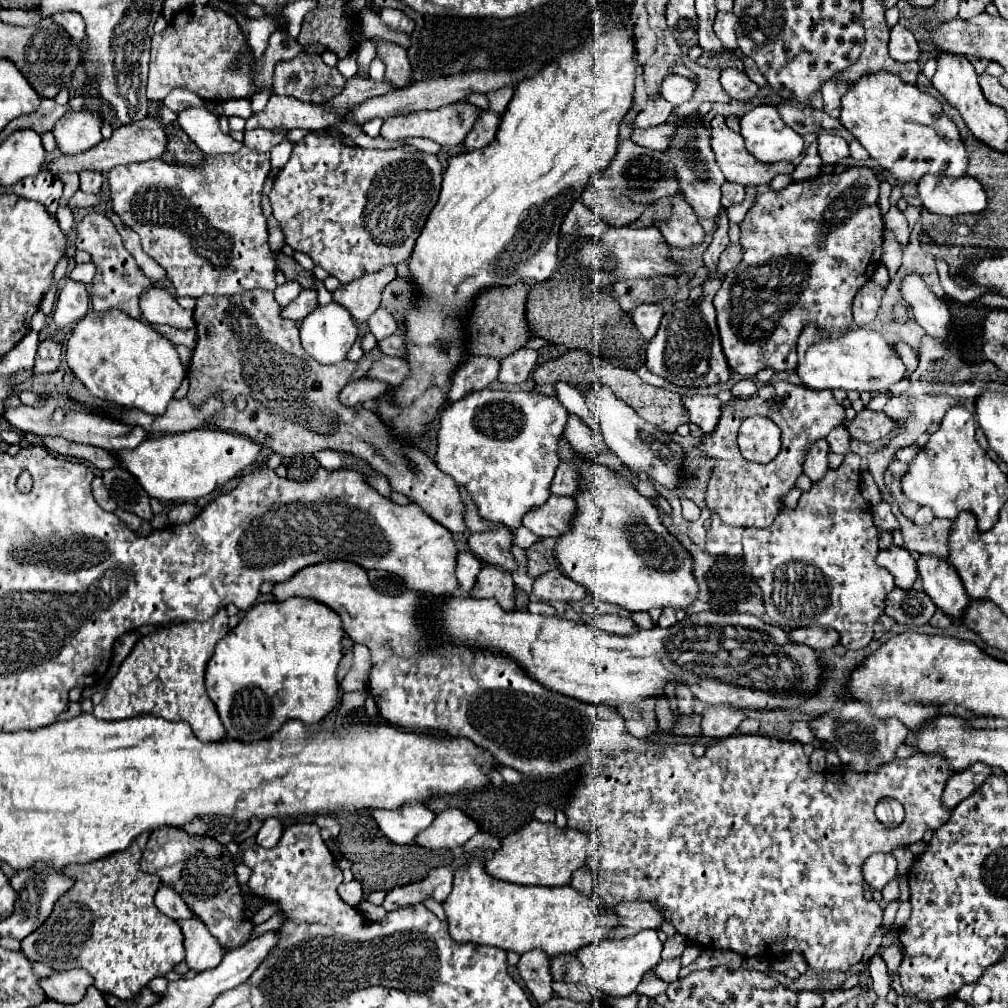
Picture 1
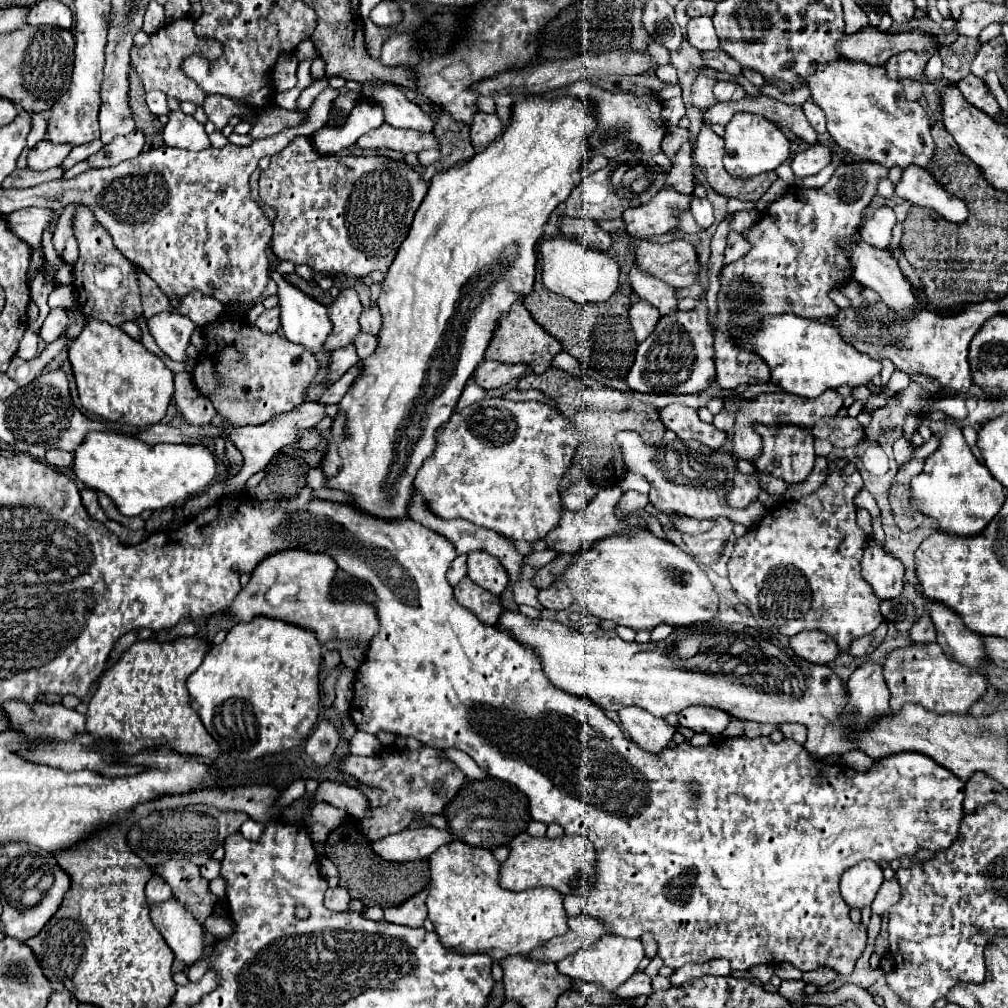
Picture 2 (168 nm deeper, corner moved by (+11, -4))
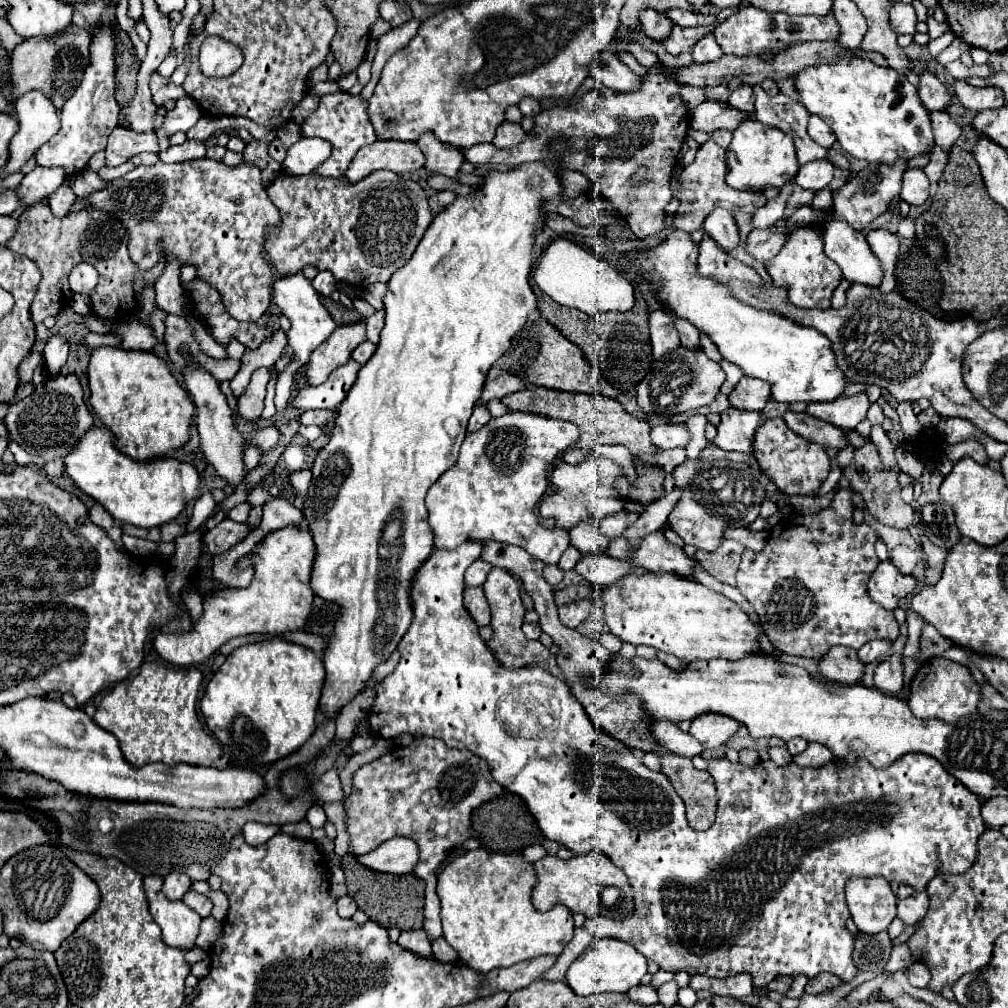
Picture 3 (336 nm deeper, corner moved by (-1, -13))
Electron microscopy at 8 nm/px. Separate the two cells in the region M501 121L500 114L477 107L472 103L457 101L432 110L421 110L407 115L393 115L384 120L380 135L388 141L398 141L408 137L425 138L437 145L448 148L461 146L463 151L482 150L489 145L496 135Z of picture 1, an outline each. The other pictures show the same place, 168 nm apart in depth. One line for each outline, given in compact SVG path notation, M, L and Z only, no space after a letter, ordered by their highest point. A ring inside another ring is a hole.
M464 100L449 103L438 109L421 110L407 115L393 115L384 120L380 135L388 141L417 137L435 141L439 146L457 148L464 142L466 135L472 131L482 112L483 109Z
M486 110L483 111L472 131L466 135L464 142L461 143L463 151L482 150L489 145L496 135L501 121L500 114Z

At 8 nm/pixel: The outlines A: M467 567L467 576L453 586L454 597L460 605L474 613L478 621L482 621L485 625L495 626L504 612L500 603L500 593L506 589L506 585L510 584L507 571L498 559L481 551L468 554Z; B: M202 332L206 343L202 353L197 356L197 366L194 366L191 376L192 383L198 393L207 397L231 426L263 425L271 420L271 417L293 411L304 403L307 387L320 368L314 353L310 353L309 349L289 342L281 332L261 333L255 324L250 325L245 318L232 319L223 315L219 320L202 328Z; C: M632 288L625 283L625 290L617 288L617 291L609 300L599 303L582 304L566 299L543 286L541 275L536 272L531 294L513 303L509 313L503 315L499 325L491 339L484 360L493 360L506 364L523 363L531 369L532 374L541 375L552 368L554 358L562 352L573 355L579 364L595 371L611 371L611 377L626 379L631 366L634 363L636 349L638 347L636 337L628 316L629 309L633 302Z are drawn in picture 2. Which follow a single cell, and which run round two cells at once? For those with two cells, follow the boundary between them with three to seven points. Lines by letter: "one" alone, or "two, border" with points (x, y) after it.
A: two, border (467, 576), (483, 587), (499, 596)
B: one
C: two, border (522, 299), (524, 307), (528, 312), (560, 343), (564, 351)

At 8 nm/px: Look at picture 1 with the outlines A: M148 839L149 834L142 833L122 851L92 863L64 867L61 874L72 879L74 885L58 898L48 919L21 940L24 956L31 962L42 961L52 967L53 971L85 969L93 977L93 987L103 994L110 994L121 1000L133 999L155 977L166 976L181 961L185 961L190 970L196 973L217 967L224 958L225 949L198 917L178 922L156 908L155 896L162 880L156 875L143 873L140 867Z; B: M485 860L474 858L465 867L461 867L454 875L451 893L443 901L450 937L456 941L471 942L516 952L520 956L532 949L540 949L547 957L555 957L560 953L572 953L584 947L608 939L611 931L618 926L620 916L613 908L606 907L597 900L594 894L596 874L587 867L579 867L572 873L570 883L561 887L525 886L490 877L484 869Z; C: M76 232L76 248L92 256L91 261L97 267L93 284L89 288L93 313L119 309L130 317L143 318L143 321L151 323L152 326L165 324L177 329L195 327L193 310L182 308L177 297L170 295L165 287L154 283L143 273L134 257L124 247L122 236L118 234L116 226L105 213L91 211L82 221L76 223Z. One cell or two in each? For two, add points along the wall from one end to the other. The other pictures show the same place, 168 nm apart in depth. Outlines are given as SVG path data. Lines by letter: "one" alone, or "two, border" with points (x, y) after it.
A: two, border (179, 922), (177, 924), (182, 934), (184, 960)
B: two, border (569, 884), (586, 895), (594, 897)
C: two, border (154, 283), (149, 285), (139, 295), (138, 306), (141, 317)

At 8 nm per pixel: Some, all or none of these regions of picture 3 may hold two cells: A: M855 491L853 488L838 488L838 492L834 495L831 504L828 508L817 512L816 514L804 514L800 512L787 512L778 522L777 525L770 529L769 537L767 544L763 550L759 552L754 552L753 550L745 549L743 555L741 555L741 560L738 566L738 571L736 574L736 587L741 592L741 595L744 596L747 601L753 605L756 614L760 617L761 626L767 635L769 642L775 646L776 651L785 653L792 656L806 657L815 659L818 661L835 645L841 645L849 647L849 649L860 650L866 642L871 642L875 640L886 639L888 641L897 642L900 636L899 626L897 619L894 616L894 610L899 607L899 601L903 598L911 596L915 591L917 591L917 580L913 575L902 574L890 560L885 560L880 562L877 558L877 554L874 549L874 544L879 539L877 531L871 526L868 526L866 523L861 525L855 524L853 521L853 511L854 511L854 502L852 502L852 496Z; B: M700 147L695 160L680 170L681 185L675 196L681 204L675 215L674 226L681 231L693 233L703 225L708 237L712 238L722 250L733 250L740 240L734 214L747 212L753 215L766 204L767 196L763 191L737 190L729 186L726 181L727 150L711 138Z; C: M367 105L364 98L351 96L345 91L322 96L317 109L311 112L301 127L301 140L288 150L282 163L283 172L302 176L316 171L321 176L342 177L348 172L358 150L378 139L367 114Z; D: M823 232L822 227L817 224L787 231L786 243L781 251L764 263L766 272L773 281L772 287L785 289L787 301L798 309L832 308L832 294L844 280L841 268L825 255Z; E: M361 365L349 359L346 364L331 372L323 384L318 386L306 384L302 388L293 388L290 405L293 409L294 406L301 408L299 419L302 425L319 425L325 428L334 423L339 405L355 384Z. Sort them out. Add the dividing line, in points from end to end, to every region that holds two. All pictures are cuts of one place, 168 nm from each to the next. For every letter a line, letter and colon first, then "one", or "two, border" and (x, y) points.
A: two, border (879, 561), (870, 573), (866, 583), (867, 593), (878, 605), (893, 612)
B: two, border (735, 213), (723, 207), (715, 207), (704, 218), (703, 224)
C: two, border (302, 137), (318, 136), (324, 138), (332, 145), (329, 157), (315, 170)
D: one
E: two, border (337, 409), (316, 408), (301, 412)

